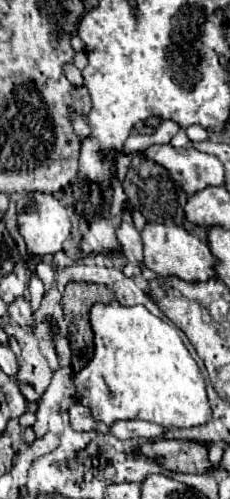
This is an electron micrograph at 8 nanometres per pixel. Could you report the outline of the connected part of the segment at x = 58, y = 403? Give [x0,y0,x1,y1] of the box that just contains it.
[33,367,75,437]

